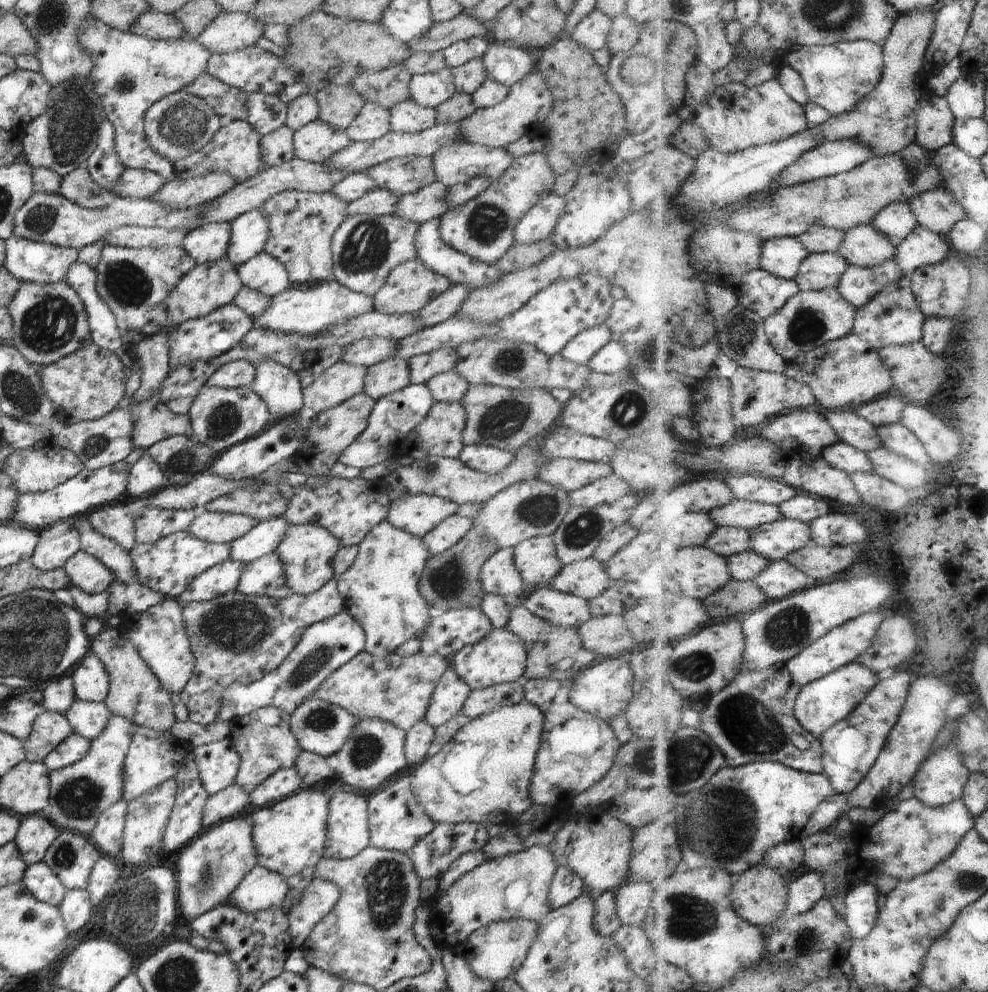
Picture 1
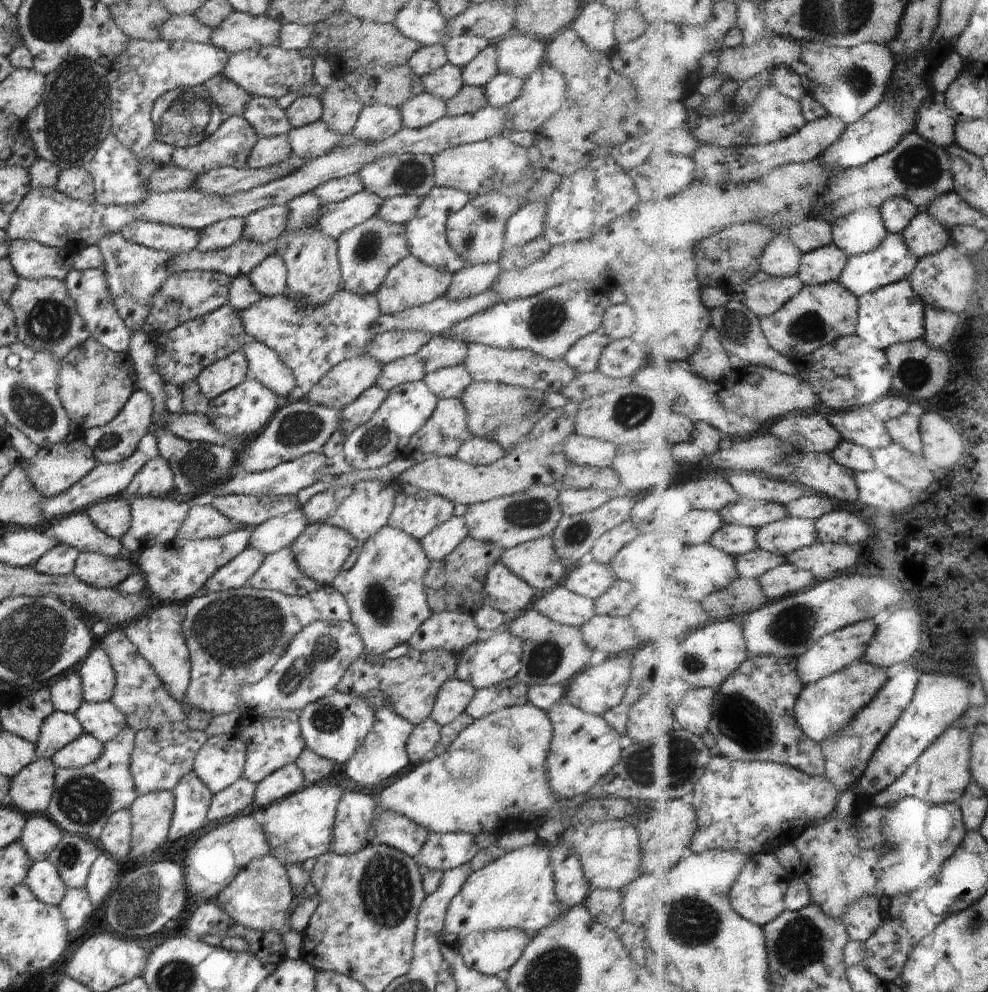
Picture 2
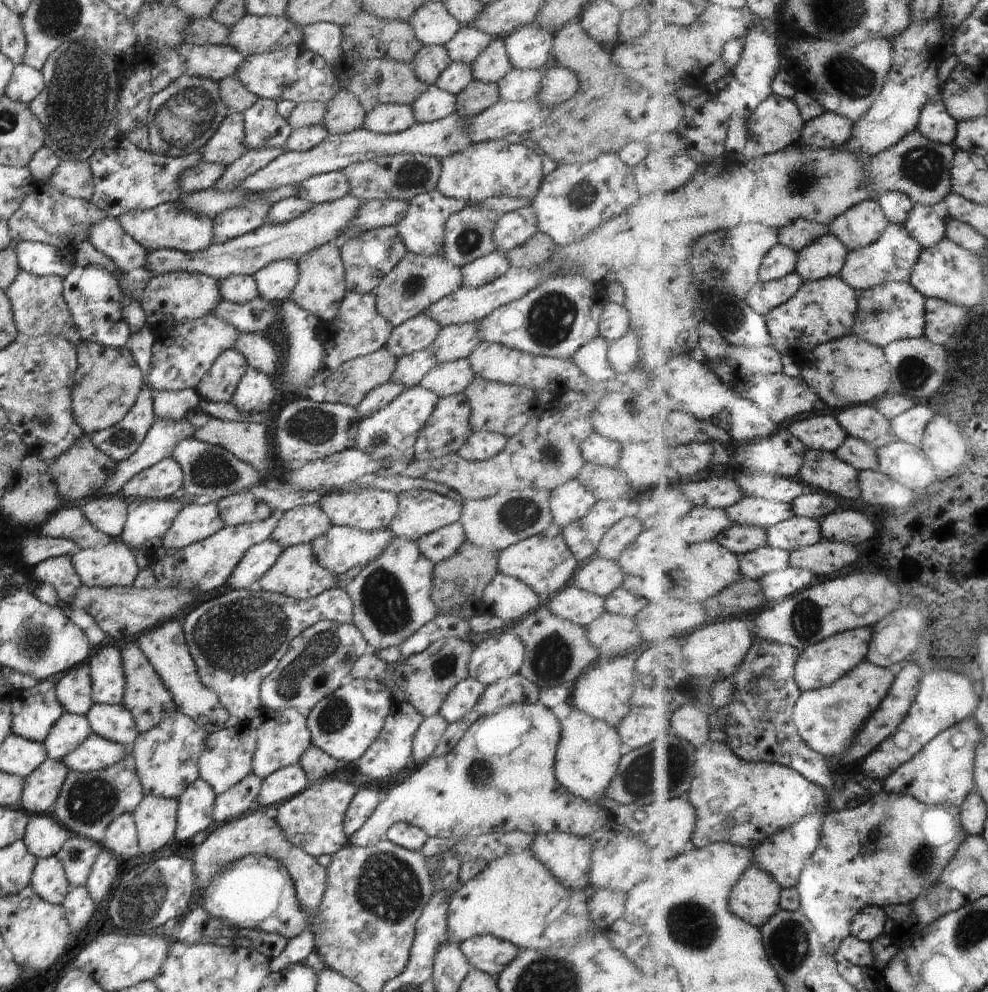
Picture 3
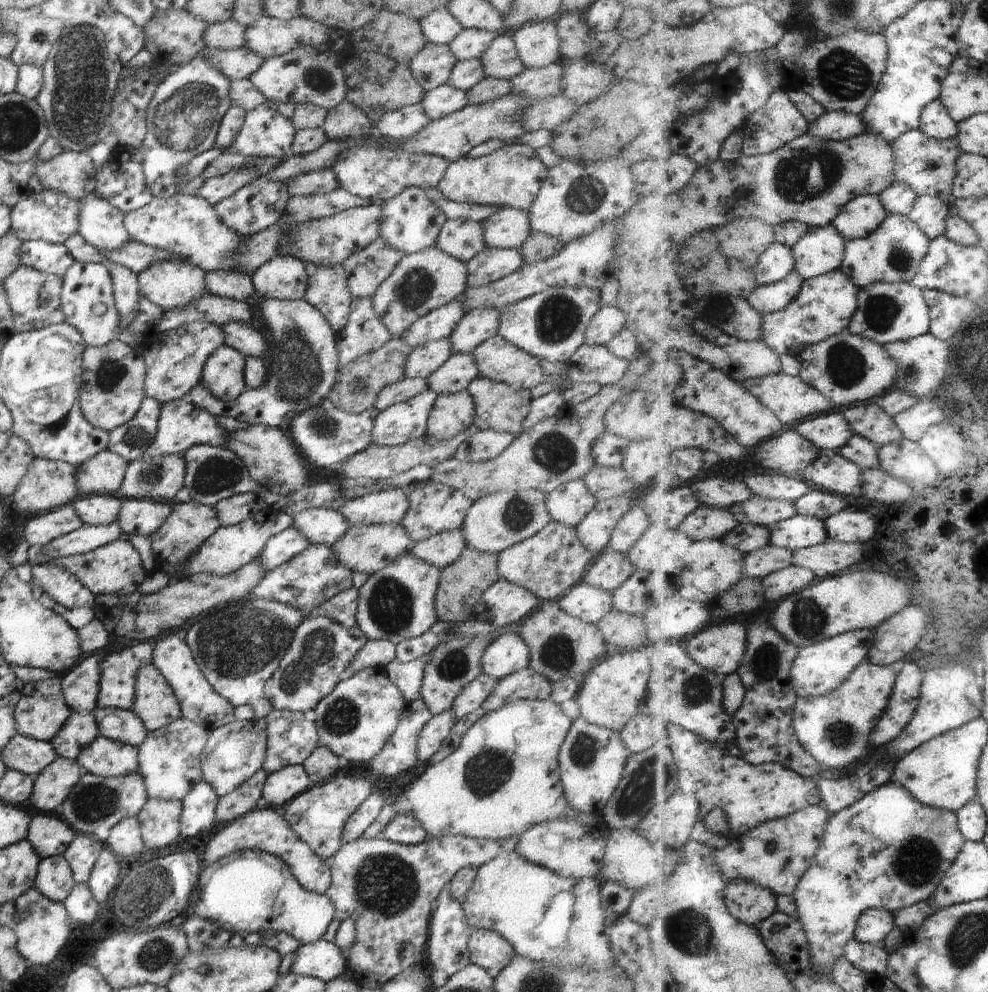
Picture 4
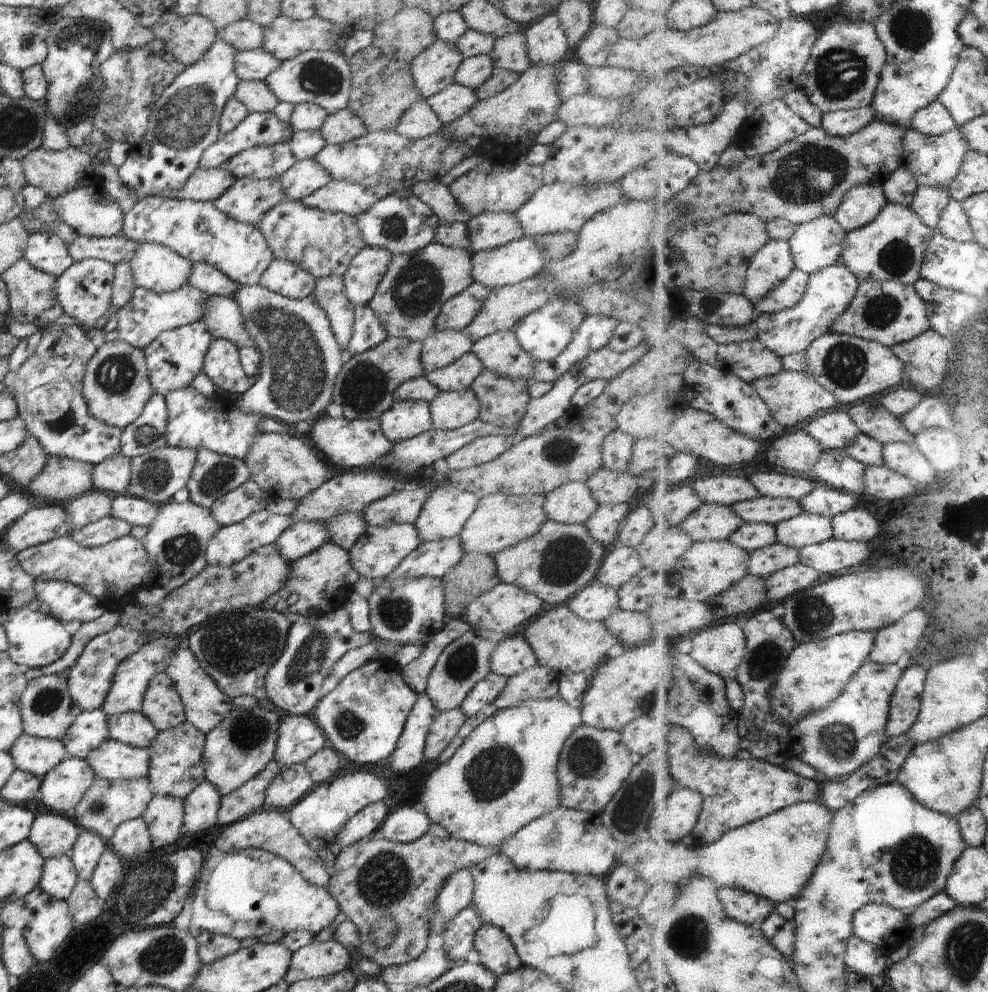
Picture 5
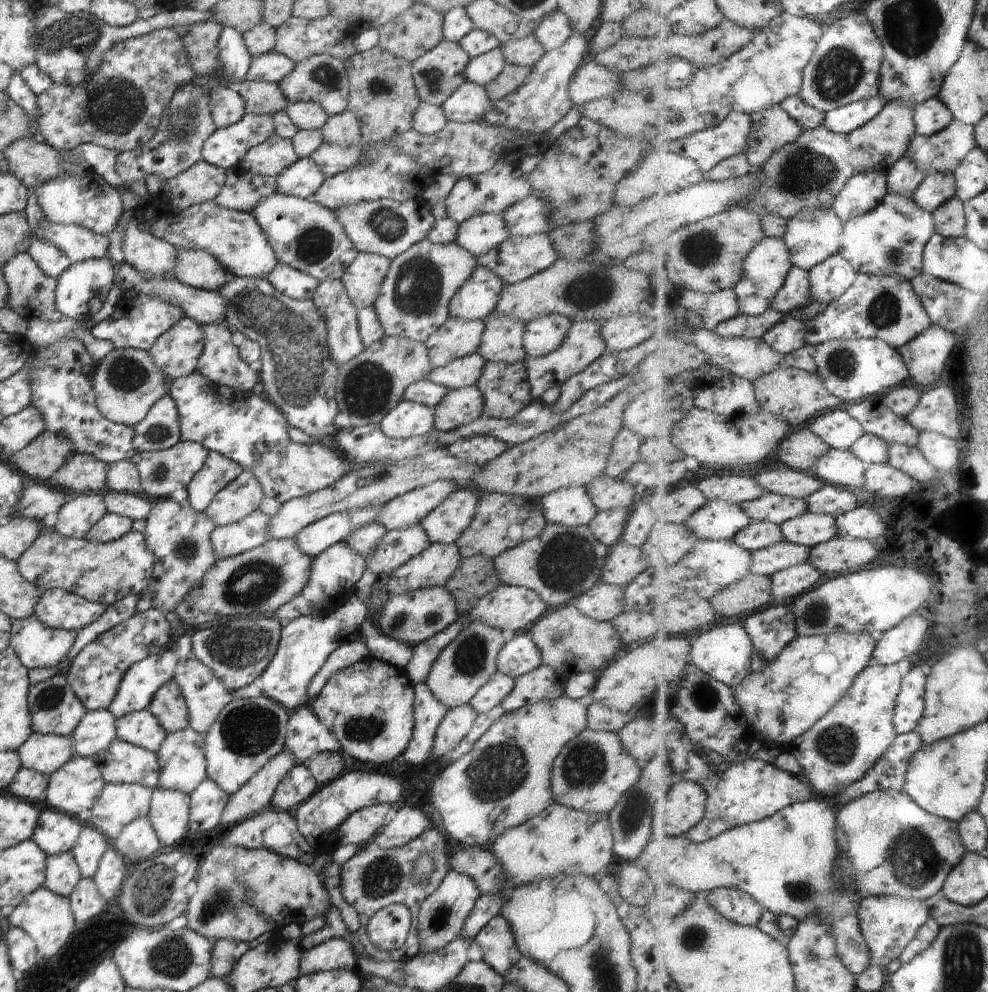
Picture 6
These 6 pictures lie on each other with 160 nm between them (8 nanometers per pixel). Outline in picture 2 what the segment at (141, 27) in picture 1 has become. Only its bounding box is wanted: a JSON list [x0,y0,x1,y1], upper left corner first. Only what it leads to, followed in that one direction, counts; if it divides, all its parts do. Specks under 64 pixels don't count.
[159,15,213,43]

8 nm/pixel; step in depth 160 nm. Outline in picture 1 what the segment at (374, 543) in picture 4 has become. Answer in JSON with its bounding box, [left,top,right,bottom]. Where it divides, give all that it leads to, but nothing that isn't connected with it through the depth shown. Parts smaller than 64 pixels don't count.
[274,523,339,596]

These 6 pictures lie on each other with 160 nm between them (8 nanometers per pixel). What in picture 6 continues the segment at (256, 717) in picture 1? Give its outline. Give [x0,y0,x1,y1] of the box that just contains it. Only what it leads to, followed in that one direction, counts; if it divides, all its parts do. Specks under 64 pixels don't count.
[284,704,343,764]

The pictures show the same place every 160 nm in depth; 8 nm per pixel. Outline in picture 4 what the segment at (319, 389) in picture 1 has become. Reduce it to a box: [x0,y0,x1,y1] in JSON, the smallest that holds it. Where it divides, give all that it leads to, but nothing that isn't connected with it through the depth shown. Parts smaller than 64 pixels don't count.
[327,337,412,414]

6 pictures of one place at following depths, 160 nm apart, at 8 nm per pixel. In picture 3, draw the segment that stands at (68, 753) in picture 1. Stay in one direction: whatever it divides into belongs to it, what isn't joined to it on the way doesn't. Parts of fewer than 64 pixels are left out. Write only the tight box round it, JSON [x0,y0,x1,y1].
[61,734,130,773]

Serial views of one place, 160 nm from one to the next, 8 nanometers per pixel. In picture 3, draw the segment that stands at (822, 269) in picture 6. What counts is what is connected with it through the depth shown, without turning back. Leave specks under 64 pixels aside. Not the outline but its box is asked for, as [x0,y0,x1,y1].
[766,275,860,355]

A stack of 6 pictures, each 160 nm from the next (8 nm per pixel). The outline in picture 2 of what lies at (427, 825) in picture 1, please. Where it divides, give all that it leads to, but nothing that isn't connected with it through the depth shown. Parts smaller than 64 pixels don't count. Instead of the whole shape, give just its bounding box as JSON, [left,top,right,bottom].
[371,810,430,856]

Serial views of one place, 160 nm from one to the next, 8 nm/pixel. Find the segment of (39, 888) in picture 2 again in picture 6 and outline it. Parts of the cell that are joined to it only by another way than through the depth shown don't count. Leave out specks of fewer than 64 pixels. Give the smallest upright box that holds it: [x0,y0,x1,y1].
[43,852,81,897]

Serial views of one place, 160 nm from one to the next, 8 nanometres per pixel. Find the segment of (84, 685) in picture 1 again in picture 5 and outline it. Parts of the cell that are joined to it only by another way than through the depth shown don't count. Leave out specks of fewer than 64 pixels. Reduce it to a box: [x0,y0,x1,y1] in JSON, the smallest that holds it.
[101,636,180,715]

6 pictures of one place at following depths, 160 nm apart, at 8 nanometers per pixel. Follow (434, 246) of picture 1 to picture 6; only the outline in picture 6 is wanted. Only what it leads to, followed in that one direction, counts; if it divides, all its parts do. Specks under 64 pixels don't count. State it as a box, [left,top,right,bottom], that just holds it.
[332,197,436,260]

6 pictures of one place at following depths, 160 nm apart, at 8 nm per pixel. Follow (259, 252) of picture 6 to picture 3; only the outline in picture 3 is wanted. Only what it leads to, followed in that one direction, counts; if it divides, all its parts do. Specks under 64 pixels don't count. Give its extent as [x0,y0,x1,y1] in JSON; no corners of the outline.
[116,200,212,253]

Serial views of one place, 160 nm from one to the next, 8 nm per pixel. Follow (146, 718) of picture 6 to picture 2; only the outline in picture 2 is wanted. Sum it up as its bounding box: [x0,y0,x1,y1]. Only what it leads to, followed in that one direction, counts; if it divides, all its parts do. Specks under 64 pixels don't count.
[73,701,127,743]

